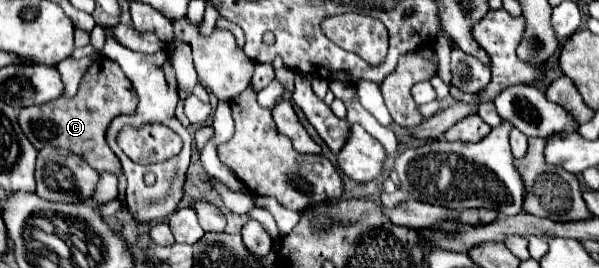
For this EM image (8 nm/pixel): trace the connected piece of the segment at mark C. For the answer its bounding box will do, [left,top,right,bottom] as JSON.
[19,63,137,175]

